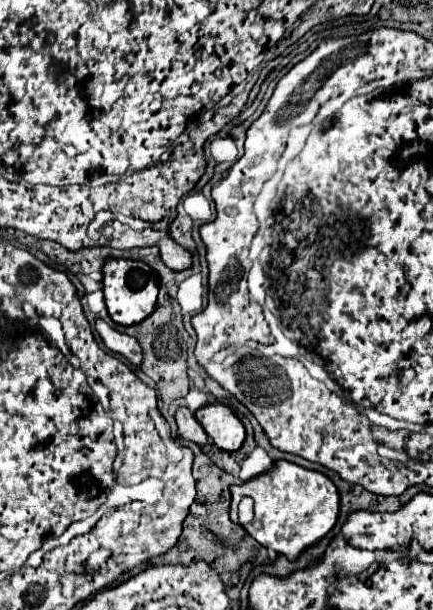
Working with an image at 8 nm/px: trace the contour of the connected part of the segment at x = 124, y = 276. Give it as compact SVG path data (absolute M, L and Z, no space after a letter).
M109 257L103 265L103 291L111 319L119 325L133 325L143 321L155 309L159 289L157 289L157 279L147 263Z

